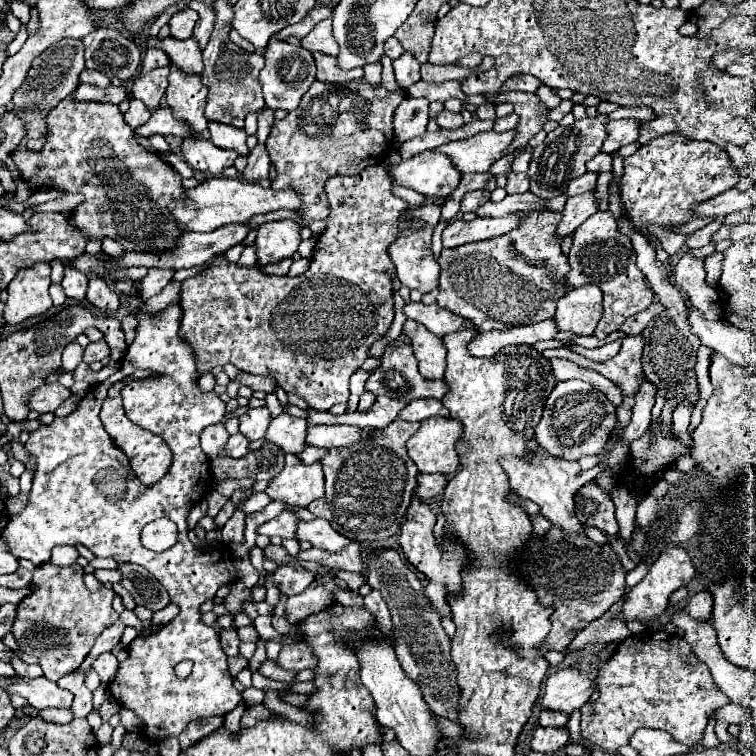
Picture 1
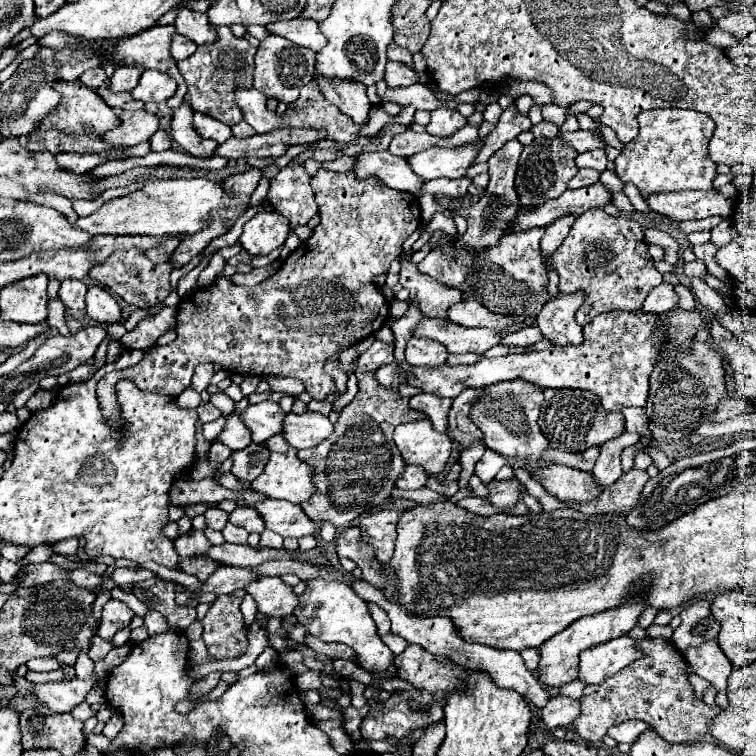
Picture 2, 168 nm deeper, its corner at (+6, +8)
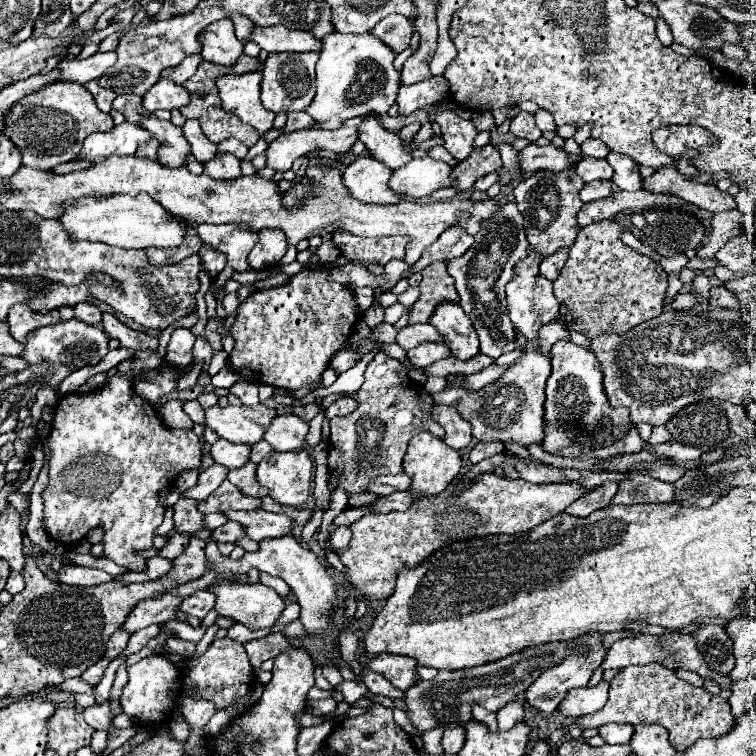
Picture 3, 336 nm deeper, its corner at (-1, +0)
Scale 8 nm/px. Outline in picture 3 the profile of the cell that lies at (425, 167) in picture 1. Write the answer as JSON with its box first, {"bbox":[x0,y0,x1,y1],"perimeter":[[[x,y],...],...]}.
{"bbox":[343,156,405,204],"perimeter":[[[359,156],[345,168],[343,182],[351,196],[365,204],[397,204],[405,196],[389,188],[391,174],[393,170],[385,162],[373,156]]]}

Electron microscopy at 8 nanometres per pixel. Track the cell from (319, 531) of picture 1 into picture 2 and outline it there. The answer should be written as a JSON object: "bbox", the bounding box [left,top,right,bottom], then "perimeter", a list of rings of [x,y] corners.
{"bbox":[254,500,318,538],"perimeter":[[[262,500],[254,504],[256,512],[264,520],[264,526],[280,536],[302,538],[306,534],[314,534],[318,530],[316,522],[312,522],[304,510],[286,500]]]}

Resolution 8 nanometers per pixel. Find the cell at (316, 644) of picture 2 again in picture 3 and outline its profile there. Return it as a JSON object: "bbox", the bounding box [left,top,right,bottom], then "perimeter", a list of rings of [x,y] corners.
{"bbox":[359,654,417,690],"perimeter":[[[377,654],[377,656],[359,656],[359,664],[367,670],[373,670],[381,676],[385,676],[395,688],[407,690],[411,684],[415,684],[417,670],[415,660],[409,656],[397,656],[397,654]]]}

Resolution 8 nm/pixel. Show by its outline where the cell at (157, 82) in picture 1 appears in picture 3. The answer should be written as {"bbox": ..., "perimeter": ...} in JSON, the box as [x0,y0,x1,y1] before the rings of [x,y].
{"bbox":[143,78,189,112],"perimeter":[[[161,78],[159,82],[155,82],[147,94],[143,96],[143,108],[147,112],[155,112],[155,110],[173,110],[173,108],[181,108],[189,104],[189,92],[171,82],[169,78]]]}

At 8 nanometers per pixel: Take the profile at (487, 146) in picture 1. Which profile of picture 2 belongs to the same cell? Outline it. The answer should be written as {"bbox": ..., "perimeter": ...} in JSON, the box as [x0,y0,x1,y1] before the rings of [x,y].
{"bbox":[408,142,480,182],"perimeter":[[[480,142],[466,148],[428,148],[408,158],[408,164],[412,164],[412,170],[424,182],[434,178],[460,178],[474,162],[478,148]]]}

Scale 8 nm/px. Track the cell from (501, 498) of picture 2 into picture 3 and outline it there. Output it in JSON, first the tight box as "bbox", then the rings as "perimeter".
{"bbox":[339,472,589,600],"perimeter":[[[489,472],[467,488],[467,492],[451,496],[451,488],[455,488],[457,482],[459,476],[447,486],[447,492],[427,498],[423,502],[425,508],[411,506],[407,512],[373,512],[351,524],[353,540],[339,554],[341,562],[349,568],[349,578],[345,578],[345,582],[351,582],[367,600],[385,600],[393,594],[395,578],[403,564],[417,566],[427,554],[451,540],[527,532],[561,514],[573,500],[589,492],[587,488],[579,488],[579,484],[533,484],[521,478],[509,480]]]}

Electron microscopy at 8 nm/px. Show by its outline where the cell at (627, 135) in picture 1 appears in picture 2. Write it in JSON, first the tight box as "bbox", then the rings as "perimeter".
{"bbox":[560,130,604,154],"perimeter":[[[586,130],[560,134],[560,140],[564,140],[564,144],[568,144],[568,146],[570,146],[572,150],[576,150],[578,154],[580,154],[580,152],[594,150],[594,148],[604,148],[604,142],[602,142],[598,136],[594,136],[592,132],[586,132]]]}

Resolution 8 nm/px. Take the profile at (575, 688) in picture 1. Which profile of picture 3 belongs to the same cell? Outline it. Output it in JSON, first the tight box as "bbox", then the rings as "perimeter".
{"bbox":[601,630,733,690],"perimeter":[[[667,630],[667,632],[661,634],[661,636],[639,634],[639,636],[631,636],[631,638],[625,638],[625,640],[615,642],[615,644],[609,648],[609,652],[607,652],[607,656],[605,656],[601,668],[603,668],[603,670],[611,670],[611,668],[633,666],[633,664],[651,664],[651,662],[659,662],[659,664],[663,664],[663,666],[667,666],[667,668],[673,668],[673,670],[685,668],[685,670],[697,672],[701,678],[713,680],[713,682],[715,682],[719,688],[723,688],[723,690],[729,690],[729,688],[733,686],[733,680],[731,680],[727,674],[715,672],[715,670],[703,660],[703,656],[699,654],[699,650],[695,648],[695,638],[693,638],[691,634],[683,636],[683,634],[673,632],[673,630]]]}

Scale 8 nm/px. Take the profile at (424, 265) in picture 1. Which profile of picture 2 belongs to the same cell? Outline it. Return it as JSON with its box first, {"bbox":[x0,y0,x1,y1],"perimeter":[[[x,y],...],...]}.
{"bbox":[400,256,462,318],"perimeter":[[[402,256],[400,264],[400,284],[410,292],[410,300],[418,304],[422,314],[430,314],[432,318],[446,318],[448,308],[462,300],[460,290],[448,288],[430,276],[420,274],[412,260],[406,260]]]}

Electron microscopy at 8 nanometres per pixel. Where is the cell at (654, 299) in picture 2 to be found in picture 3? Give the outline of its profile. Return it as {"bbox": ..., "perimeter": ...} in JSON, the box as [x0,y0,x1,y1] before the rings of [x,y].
{"bbox":[667,292,697,310],"perimeter":[[[679,292],[669,304],[667,304],[667,308],[669,310],[687,310],[687,308],[691,308],[691,306],[695,306],[697,304],[697,296],[693,294],[693,292]]]}

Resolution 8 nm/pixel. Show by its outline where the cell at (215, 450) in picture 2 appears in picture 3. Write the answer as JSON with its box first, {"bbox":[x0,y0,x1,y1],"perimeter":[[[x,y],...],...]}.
{"bbox":[183,464,229,500],"perimeter":[[[213,464],[213,466],[209,466],[205,472],[201,472],[199,474],[199,482],[197,482],[197,486],[195,488],[191,488],[191,490],[187,490],[183,496],[187,496],[187,498],[195,498],[195,500],[205,500],[225,478],[227,478],[227,474],[229,474],[229,468],[227,466],[221,466],[221,464]]]}

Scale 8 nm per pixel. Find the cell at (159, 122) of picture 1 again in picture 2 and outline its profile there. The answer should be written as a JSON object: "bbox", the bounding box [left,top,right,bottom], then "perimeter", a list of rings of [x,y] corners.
{"bbox":[104,110,158,148],"perimeter":[[[124,110],[120,114],[120,126],[114,130],[108,130],[104,136],[104,142],[118,148],[128,148],[150,140],[150,136],[156,130],[158,130],[156,114],[150,114],[146,110],[136,110],[136,112]]]}

